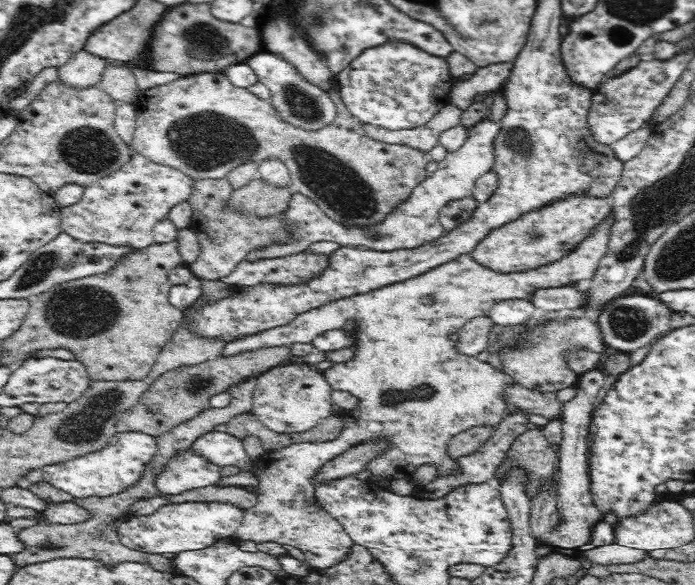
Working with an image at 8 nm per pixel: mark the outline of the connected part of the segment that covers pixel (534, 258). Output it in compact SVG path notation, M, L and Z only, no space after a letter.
M569 196L568 199L556 200L540 210L522 214L514 222L492 230L474 250L471 257L482 266L500 274L510 274L534 270L558 262L560 258L576 250L576 246L596 230L612 212L609 198L592 198L592 196Z

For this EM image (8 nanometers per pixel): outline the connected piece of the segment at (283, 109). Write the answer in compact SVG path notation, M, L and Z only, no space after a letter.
M264 52L264 54L252 56L246 64L252 66L258 82L264 84L270 91L268 101L284 123L290 123L292 127L299 127L306 131L318 131L334 123L337 109L329 92L302 78L290 62L276 58L276 54Z

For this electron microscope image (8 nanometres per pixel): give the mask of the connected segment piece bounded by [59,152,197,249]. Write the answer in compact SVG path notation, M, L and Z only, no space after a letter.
M132 152L131 160L124 163L124 166L116 172L86 185L83 197L78 202L61 207L59 214L62 221L61 227L64 233L84 242L100 242L110 246L130 246L134 249L142 249L153 243L151 233L154 225L166 219L174 206L188 200L196 184L197 180L182 171L152 162L140 153Z

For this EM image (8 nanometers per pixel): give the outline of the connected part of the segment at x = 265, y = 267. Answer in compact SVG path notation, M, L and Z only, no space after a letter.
M301 250L294 254L287 254L286 257L261 258L260 260L250 261L245 258L240 261L235 269L226 278L222 278L224 283L232 287L258 286L258 284L273 284L278 286L296 286L298 283L312 282L314 278L321 275L321 272L328 266L330 254Z

